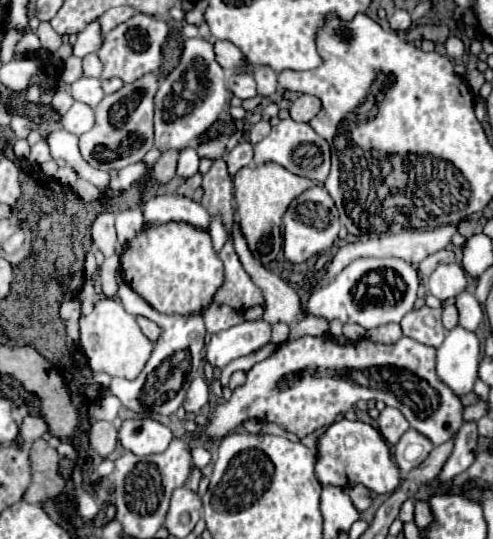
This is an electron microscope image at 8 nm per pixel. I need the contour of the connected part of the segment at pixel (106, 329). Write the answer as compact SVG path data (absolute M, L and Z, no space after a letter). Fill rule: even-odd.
M101 297L95 303L93 313L87 317L81 317L79 325L81 325L81 341L79 343L81 343L83 355L87 357L87 363L93 371L105 371L115 377L135 379L141 373L141 369L145 367L145 363L153 351L153 345L139 329L135 315L127 313L123 309L123 305L119 303L119 299Z

